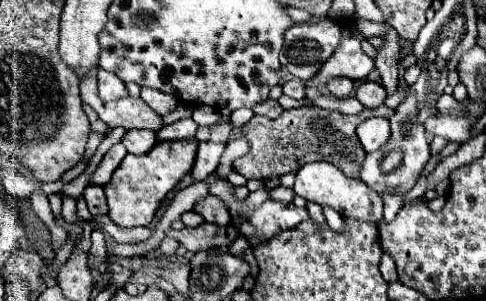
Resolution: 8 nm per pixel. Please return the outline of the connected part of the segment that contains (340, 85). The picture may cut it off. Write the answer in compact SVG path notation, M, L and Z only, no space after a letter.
M332 78L332 80L326 84L326 88L328 88L330 94L336 96L336 98L348 98L348 96L352 94L352 90L354 90L354 82L348 80L348 78Z

